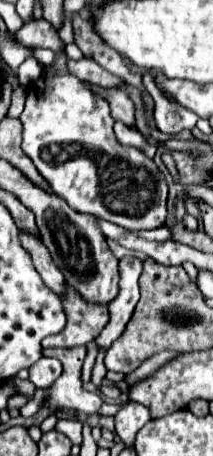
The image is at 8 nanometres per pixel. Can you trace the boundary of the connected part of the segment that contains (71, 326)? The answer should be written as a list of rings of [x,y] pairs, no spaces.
[[[67,289],[67,297],[63,297],[63,307],[67,313],[67,325],[63,333],[55,337],[57,343],[61,343],[55,347],[87,345],[107,325],[107,307],[87,305],[87,301],[83,301],[73,289]]]

